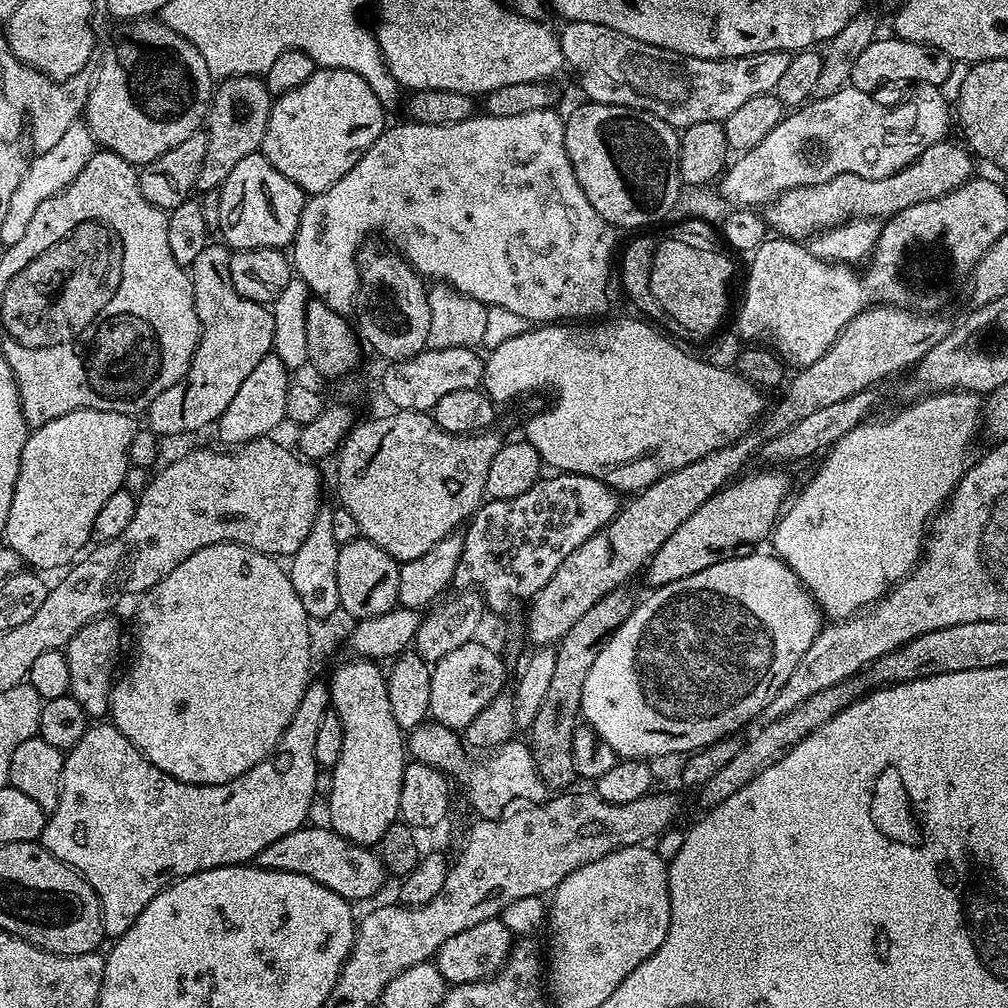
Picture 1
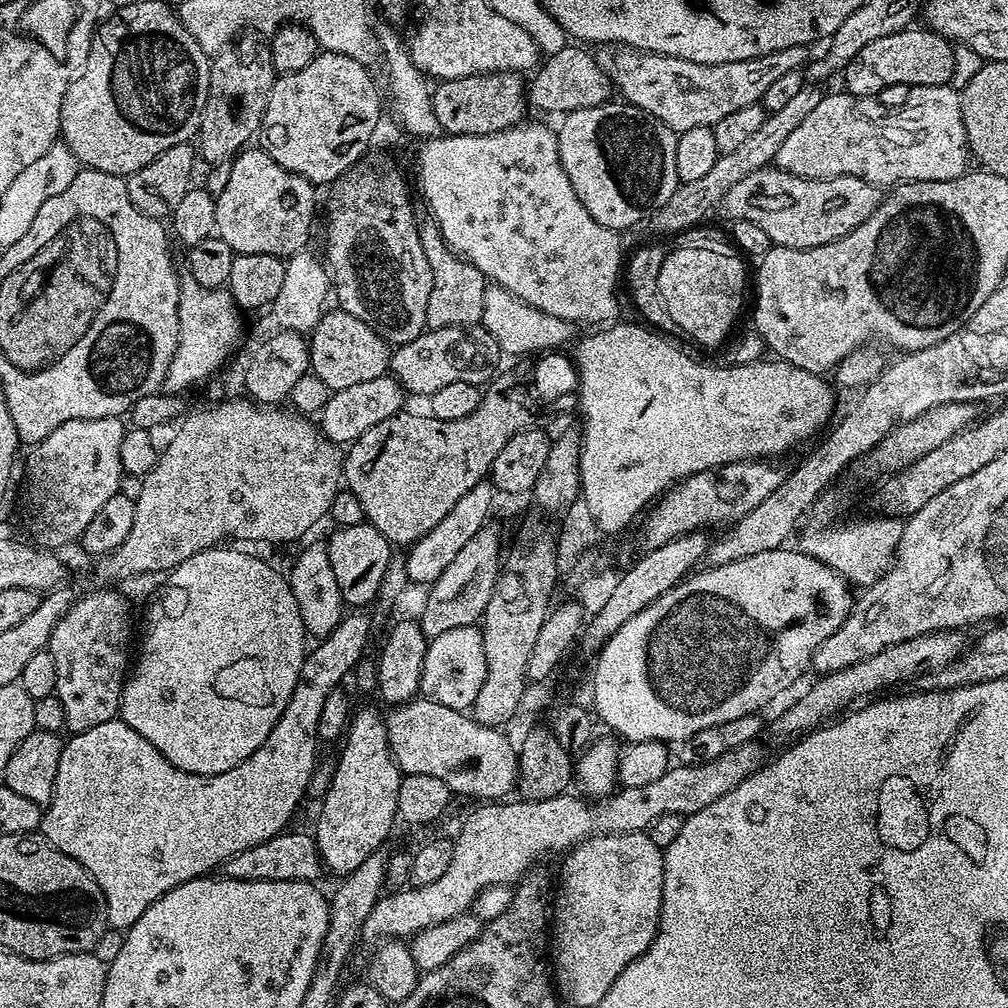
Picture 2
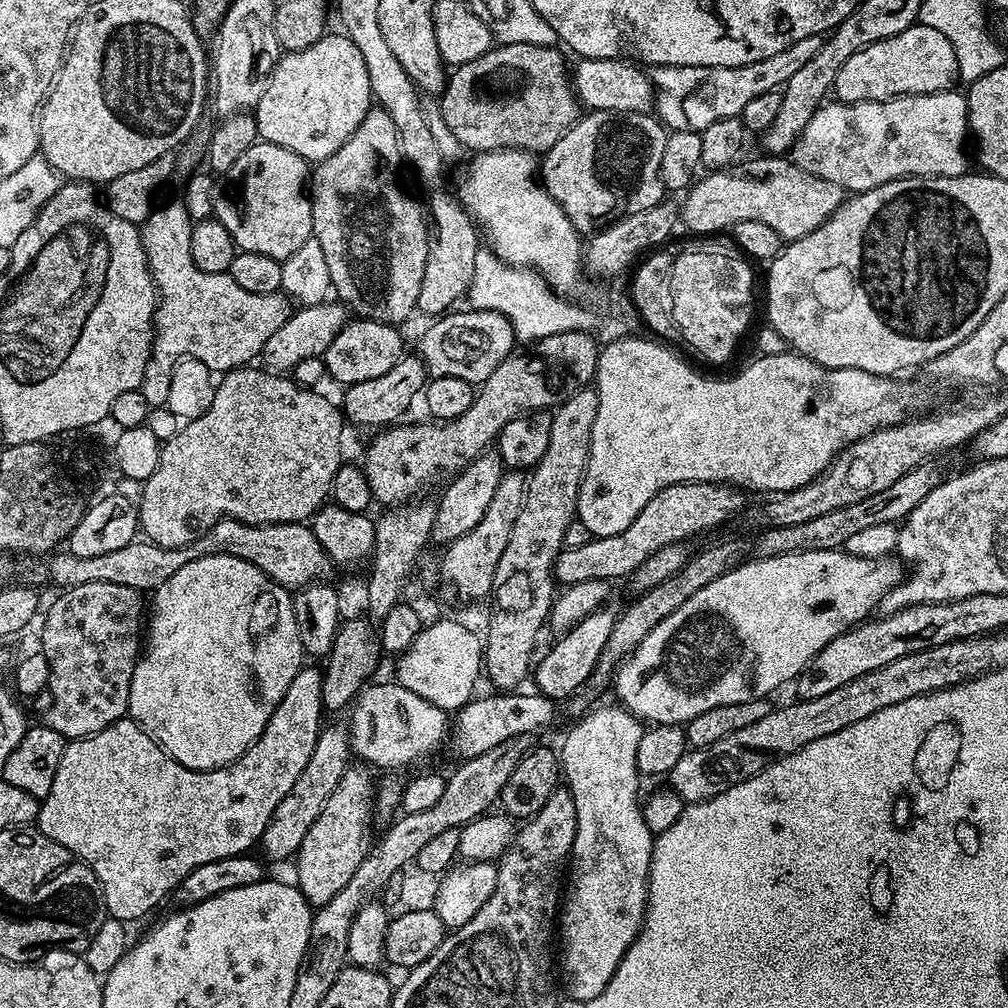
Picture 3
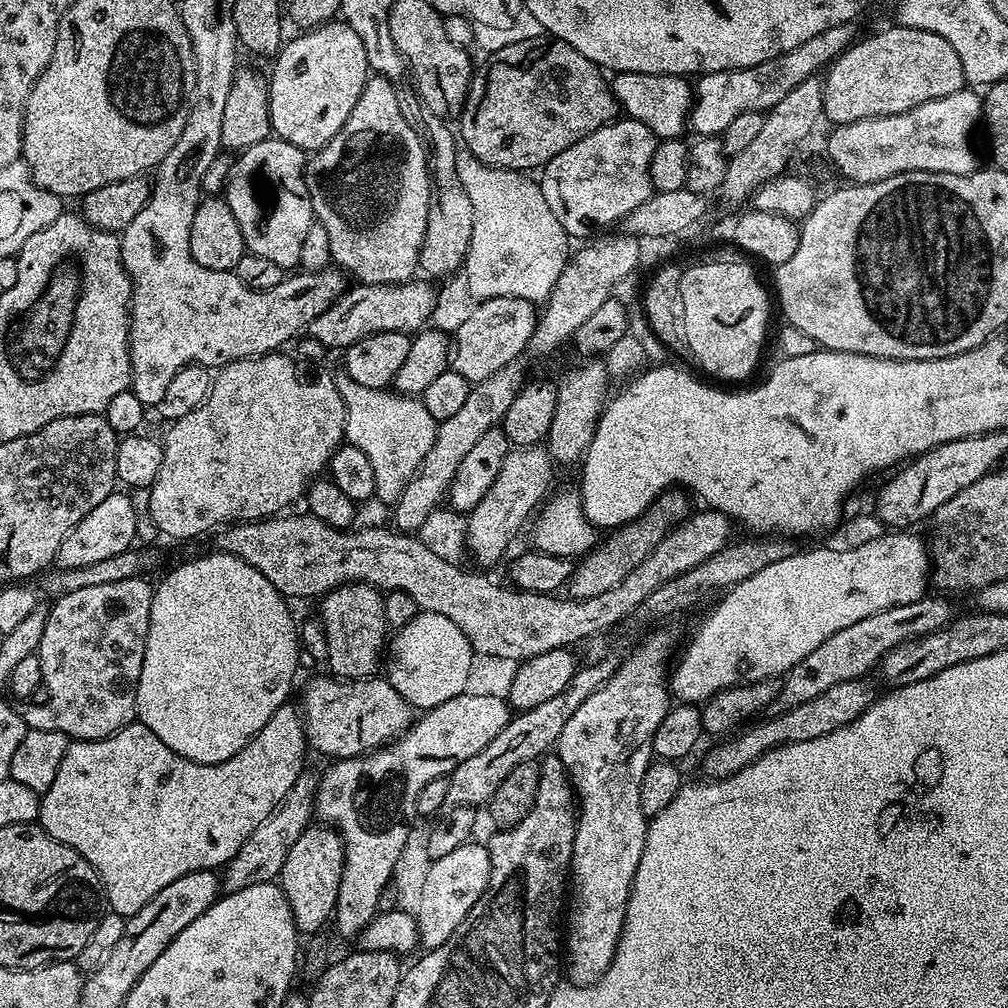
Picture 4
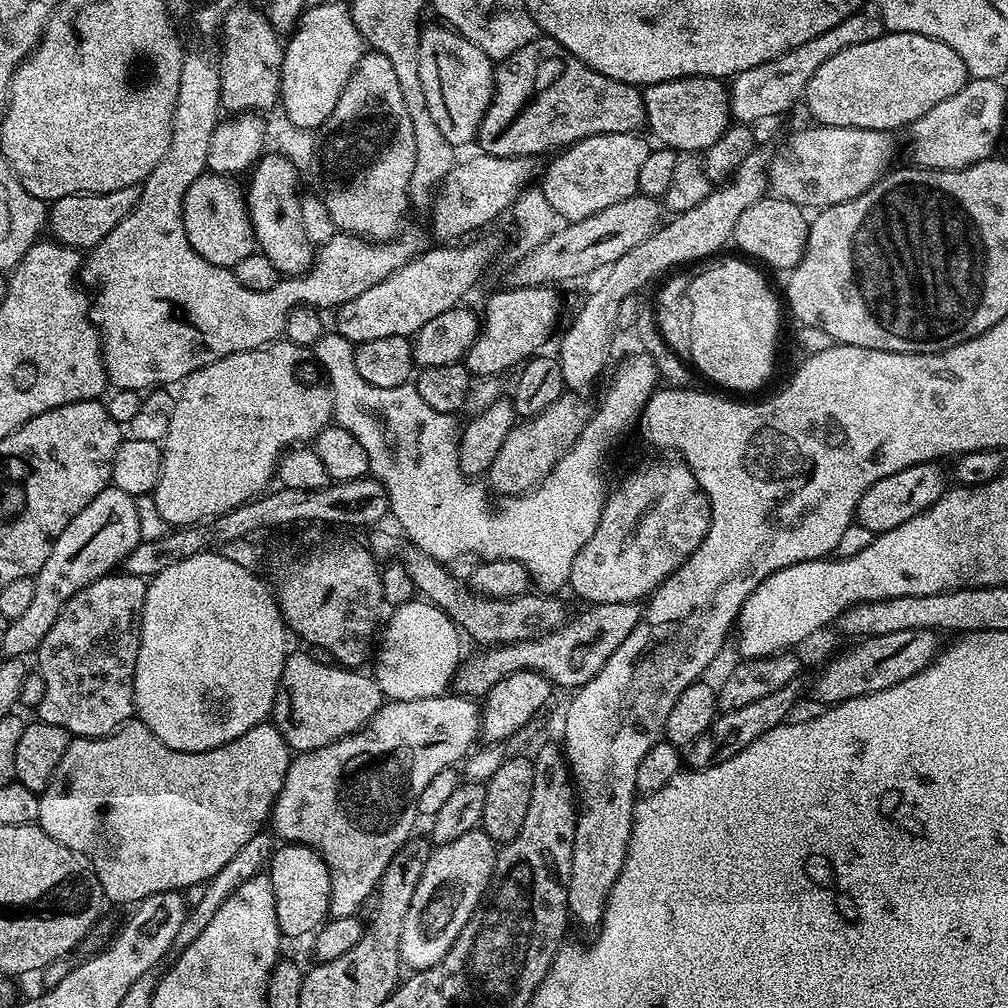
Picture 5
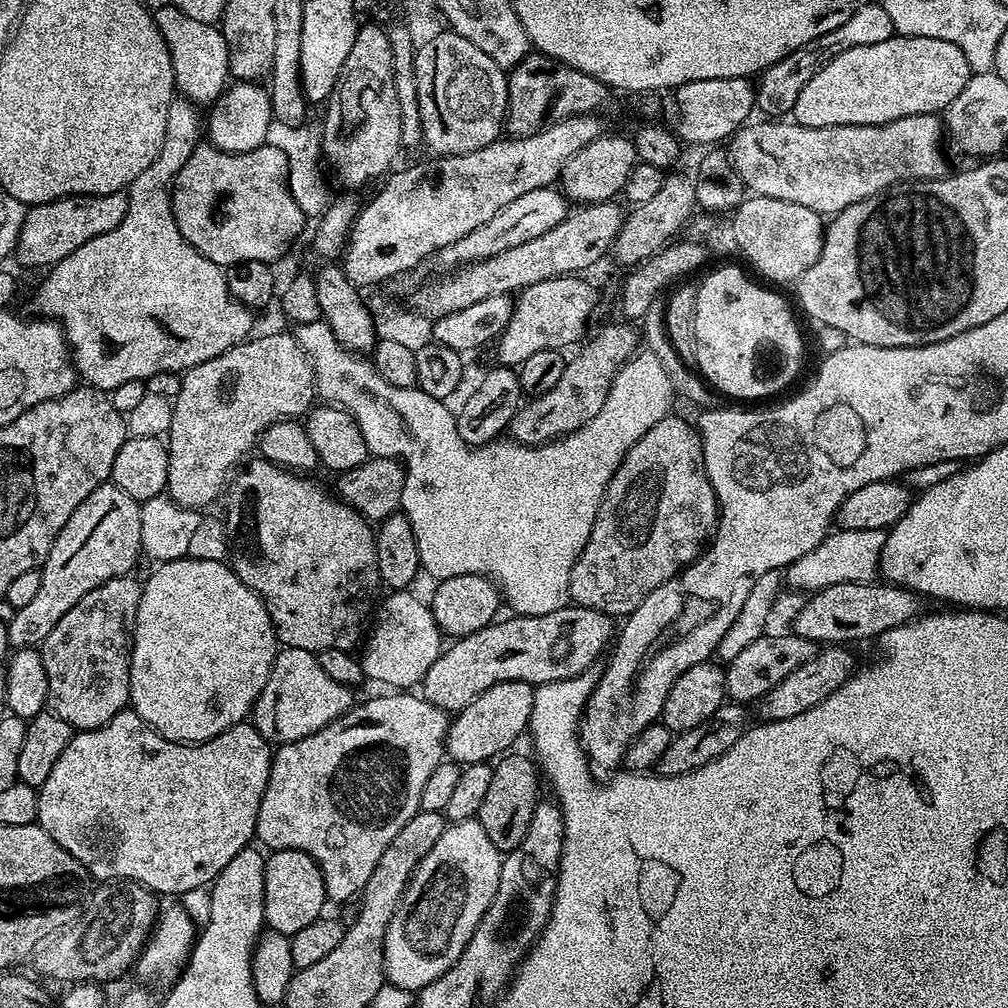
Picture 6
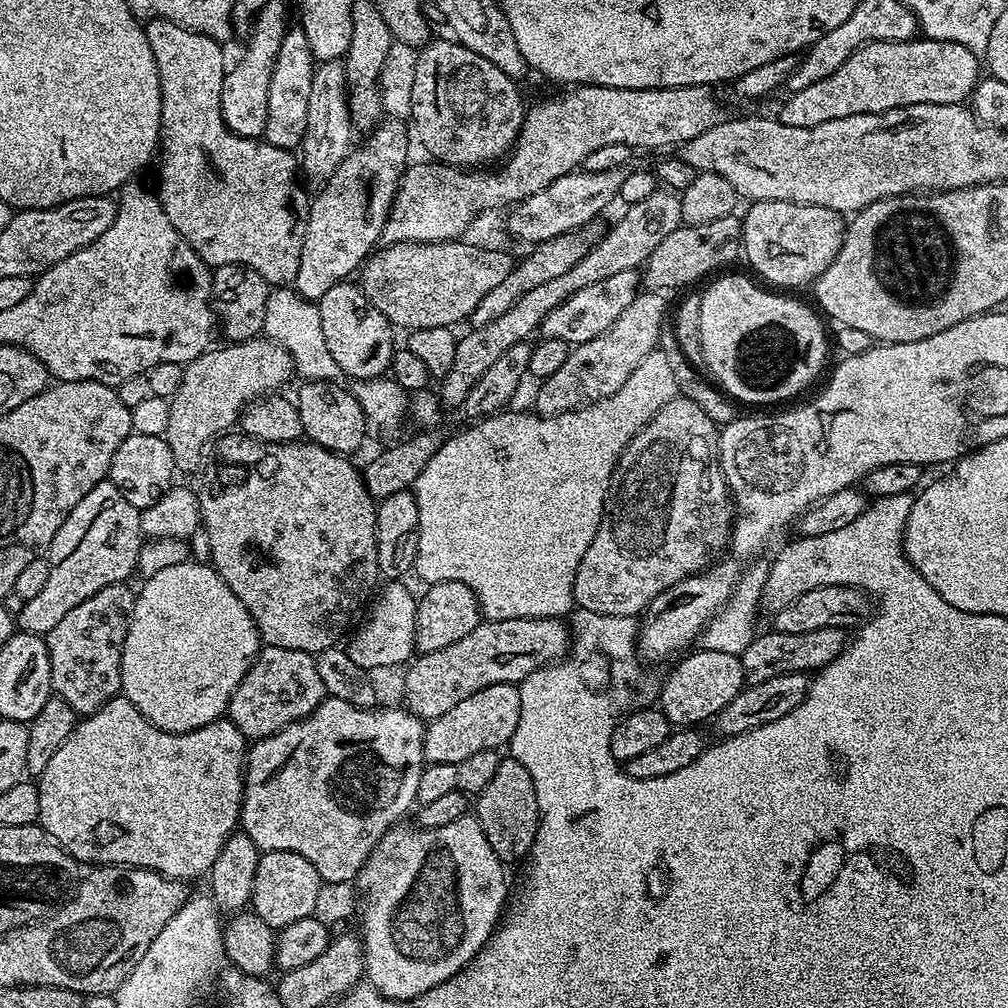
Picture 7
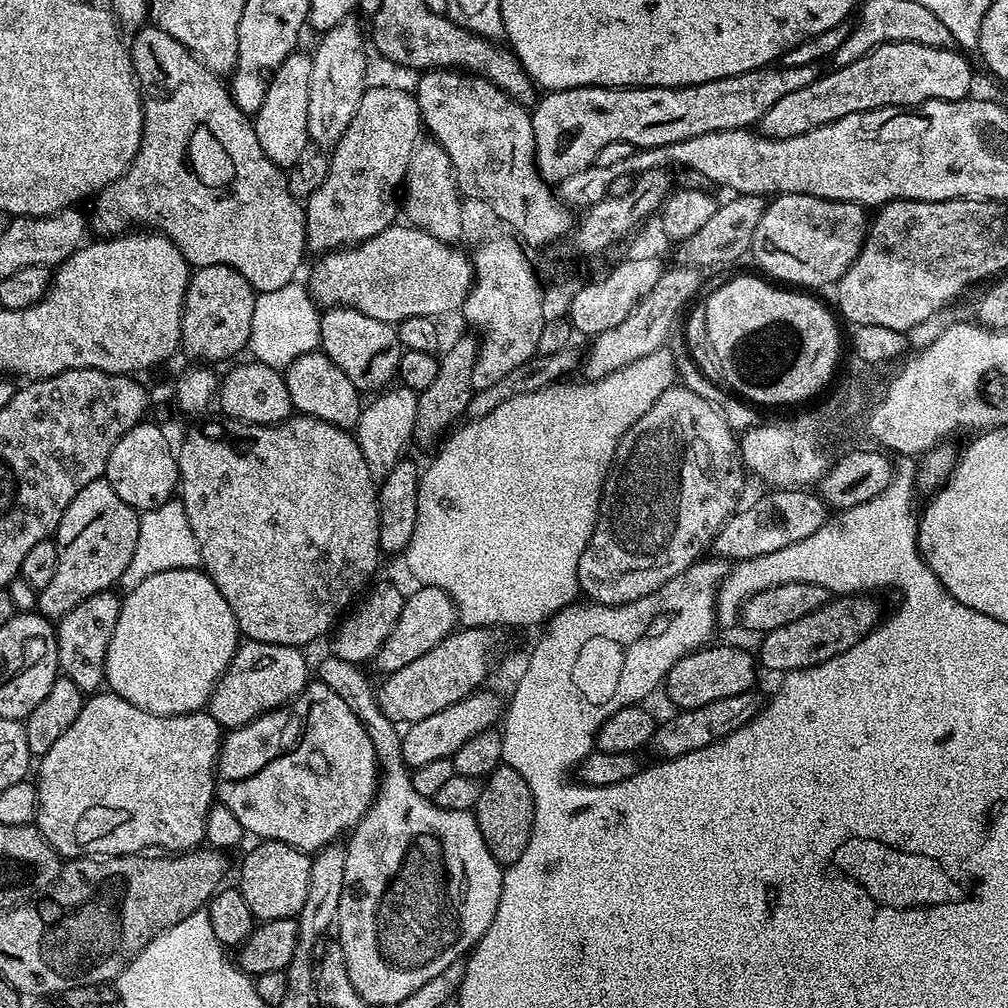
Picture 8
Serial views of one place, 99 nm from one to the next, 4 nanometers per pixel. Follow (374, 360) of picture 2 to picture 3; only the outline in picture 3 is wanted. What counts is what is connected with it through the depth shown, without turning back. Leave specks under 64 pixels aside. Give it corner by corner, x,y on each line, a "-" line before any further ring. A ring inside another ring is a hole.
349,319
344,328
334,334
334,342
330,342
324,351
322,359
328,367
328,376
336,379
341,386
370,382
370,378
382,378
382,374
394,370
394,366
398,366
398,362
406,355
400,331
399,327
377,320

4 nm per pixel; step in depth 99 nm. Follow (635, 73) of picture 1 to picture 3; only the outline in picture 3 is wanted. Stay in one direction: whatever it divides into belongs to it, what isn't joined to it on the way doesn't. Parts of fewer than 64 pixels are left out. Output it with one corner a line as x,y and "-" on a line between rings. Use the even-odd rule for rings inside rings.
811,36
778,50
774,58
762,58
762,62
750,62
746,66
655,66
650,77
654,89
654,112
661,124
673,132
689,128
692,132
702,133
706,126
718,122
718,118
739,116
751,100
758,94
783,89
791,76
804,63
814,58
822,50
824,36

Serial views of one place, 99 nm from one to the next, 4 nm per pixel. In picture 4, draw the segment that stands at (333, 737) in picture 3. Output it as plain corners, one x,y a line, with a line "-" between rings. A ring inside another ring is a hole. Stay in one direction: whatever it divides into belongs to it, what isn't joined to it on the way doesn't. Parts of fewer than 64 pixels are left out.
310,770
301,772
294,786
287,791
285,798
278,802
269,816
265,817
261,825
246,838
246,842
239,847
238,852
228,861
222,872
221,889
225,893
237,892
246,886
271,883
280,874
286,855
290,847
294,846
305,828
311,823
314,807
317,782
319,777

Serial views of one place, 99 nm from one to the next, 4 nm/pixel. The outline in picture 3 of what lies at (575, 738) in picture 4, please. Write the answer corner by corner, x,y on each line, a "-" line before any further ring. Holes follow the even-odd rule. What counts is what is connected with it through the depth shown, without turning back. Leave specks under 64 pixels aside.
615,707
596,708
592,713
581,715
580,724
565,734
564,745
558,748
562,776
574,798
576,811
570,875
558,912
558,976
564,979
567,995
574,1000
598,998
598,994
606,990
610,978
614,978
614,970
618,970
618,962
622,962
626,950
639,934
644,924
644,911
648,908
648,875
654,835
643,820
641,801
636,801
642,783
636,755
646,728
627,708

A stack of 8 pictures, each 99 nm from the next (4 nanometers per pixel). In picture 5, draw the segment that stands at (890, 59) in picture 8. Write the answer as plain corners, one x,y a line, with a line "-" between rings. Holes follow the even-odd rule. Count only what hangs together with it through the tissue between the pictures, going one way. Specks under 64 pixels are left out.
885,31
884,35
874,38
874,42
861,42
858,46
838,50
838,54
834,54
834,58
822,62
822,66
818,66
818,70
814,70
814,78
810,78
810,86
806,86
802,104
803,107
808,107
809,114
816,119
813,121
826,128
842,126
843,128
873,128
883,132
892,132
897,130
896,128
907,129
918,118
922,118
922,114
926,114
926,110
934,110
934,106
938,106
938,102
946,102
946,98
950,98
950,94
958,94
958,90
962,90
962,86
967,84
969,79
962,58
958,58
958,54
954,54
954,50
950,50
950,46
946,46
946,42
938,42
934,38
926,38
922,34

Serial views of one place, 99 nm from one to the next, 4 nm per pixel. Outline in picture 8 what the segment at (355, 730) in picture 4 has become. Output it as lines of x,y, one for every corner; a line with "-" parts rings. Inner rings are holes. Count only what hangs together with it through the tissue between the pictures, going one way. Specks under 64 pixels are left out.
245,639
237,647
236,653
228,663
228,668
225,669
220,676
220,680
214,686
212,696
208,699
206,710
212,715
214,722
220,724
221,729
231,730
246,726
254,718
258,718
267,712
272,712
275,708
281,708
288,701
293,700
310,683
310,664
308,668
308,660
303,656
304,654
298,648

